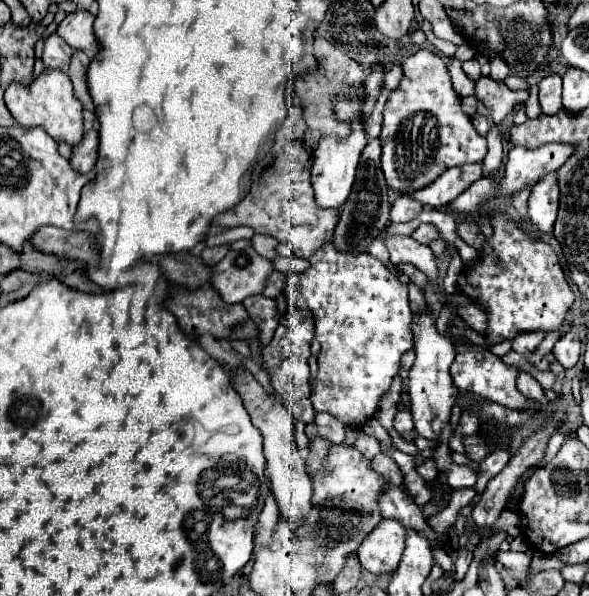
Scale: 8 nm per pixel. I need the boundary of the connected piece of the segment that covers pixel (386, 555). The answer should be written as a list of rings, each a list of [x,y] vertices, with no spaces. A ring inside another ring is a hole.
[[[383,520],[357,550],[361,566],[373,574],[389,574],[397,570],[405,550],[405,536],[407,532],[401,522]]]

